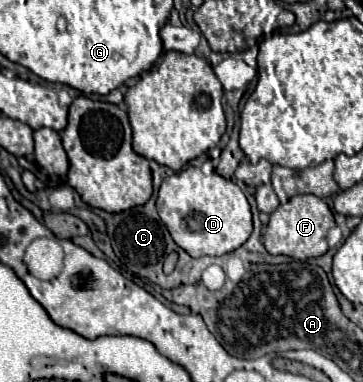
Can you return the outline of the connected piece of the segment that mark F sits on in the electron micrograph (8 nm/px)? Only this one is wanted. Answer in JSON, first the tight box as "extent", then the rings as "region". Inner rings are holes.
{"extent":[265,195,335,261],"region":[[[295,195],[287,203],[279,205],[269,219],[265,231],[265,249],[271,255],[287,255],[299,261],[321,257],[327,253],[327,231],[335,225],[329,205],[315,195]]]}

